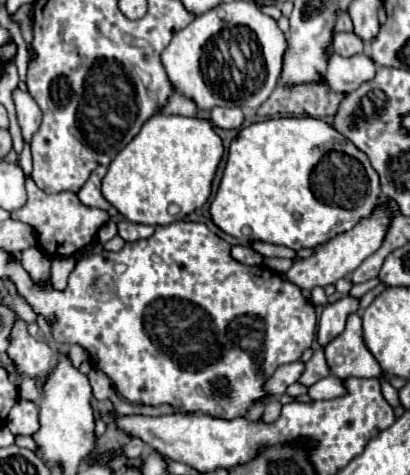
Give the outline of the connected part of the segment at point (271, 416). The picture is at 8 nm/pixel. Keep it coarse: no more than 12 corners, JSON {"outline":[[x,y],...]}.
{"outline":[[280,401],[266,403],[262,419],[272,423],[280,415]]}

